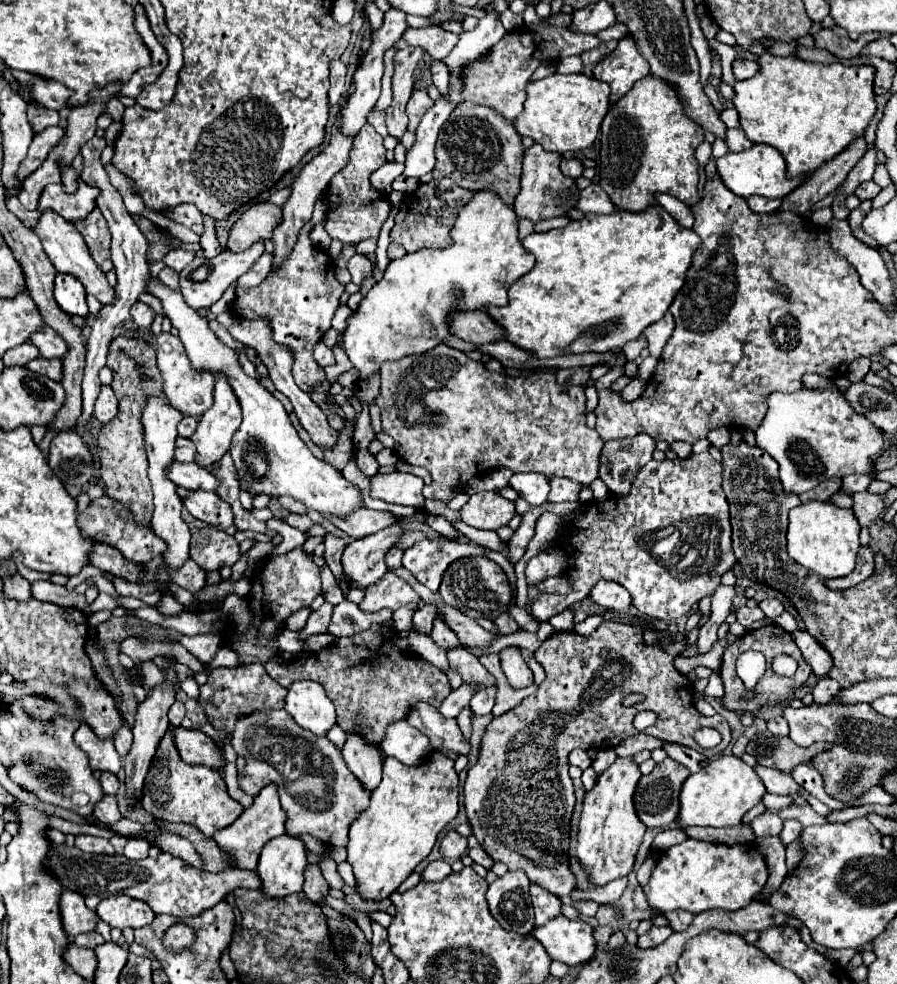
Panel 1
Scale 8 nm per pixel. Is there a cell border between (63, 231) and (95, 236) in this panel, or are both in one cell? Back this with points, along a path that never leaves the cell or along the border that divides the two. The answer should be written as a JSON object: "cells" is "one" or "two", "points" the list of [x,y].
{"cells":"two","points":[[75,223],[78,232],[82,234],[90,249],[92,258],[106,273]]}

